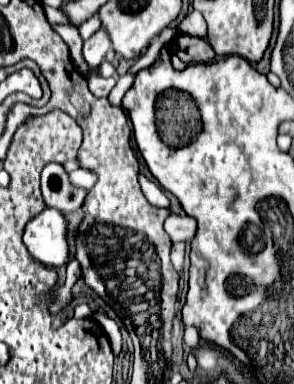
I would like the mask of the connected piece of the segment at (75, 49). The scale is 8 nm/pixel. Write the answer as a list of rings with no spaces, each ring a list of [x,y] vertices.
[[[51,25],[70,48],[71,58],[76,69],[85,74],[89,68],[82,58],[83,40],[80,38],[78,28],[71,25]]]

